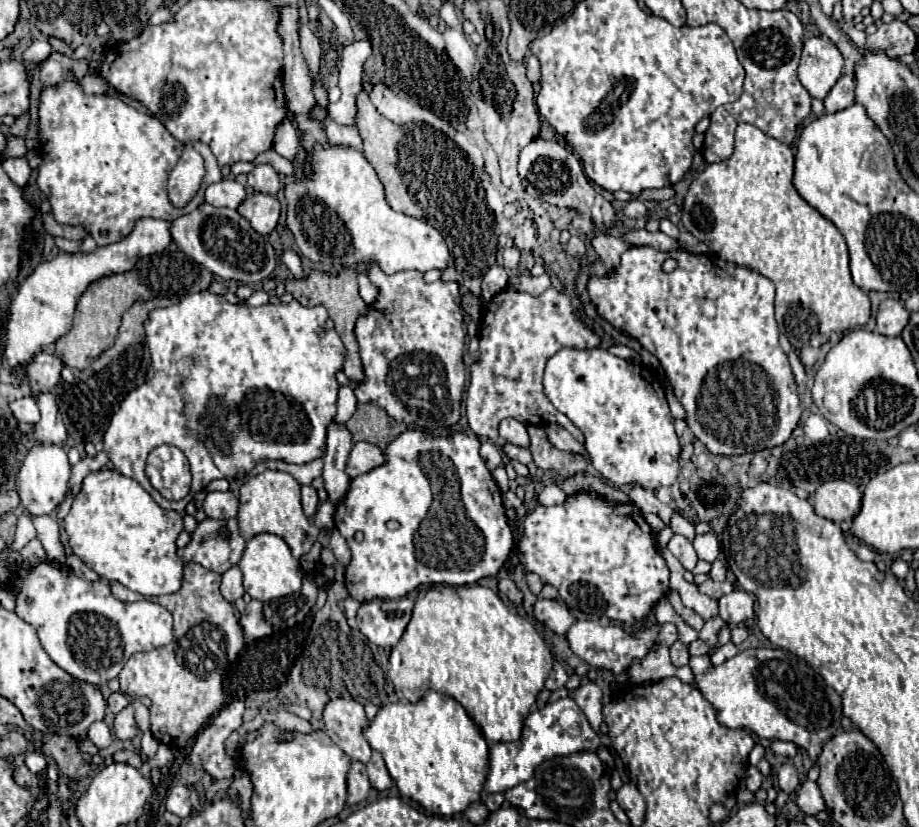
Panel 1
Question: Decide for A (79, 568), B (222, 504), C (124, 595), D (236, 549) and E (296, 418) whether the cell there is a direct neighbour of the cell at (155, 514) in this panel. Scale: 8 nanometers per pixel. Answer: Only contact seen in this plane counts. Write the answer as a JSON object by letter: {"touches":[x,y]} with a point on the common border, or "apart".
{"A":{"touches":[87,565]},"B":"apart","C":{"touches":[127,588]},"D":{"touches":[180,556]},"E":{"touches":[148,492]}}

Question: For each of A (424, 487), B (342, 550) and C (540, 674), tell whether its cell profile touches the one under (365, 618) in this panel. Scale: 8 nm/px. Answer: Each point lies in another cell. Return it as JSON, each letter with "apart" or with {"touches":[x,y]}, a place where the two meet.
{"A":{"touches":[385,598]},"B":"apart","C":{"touches":[406,626]}}

